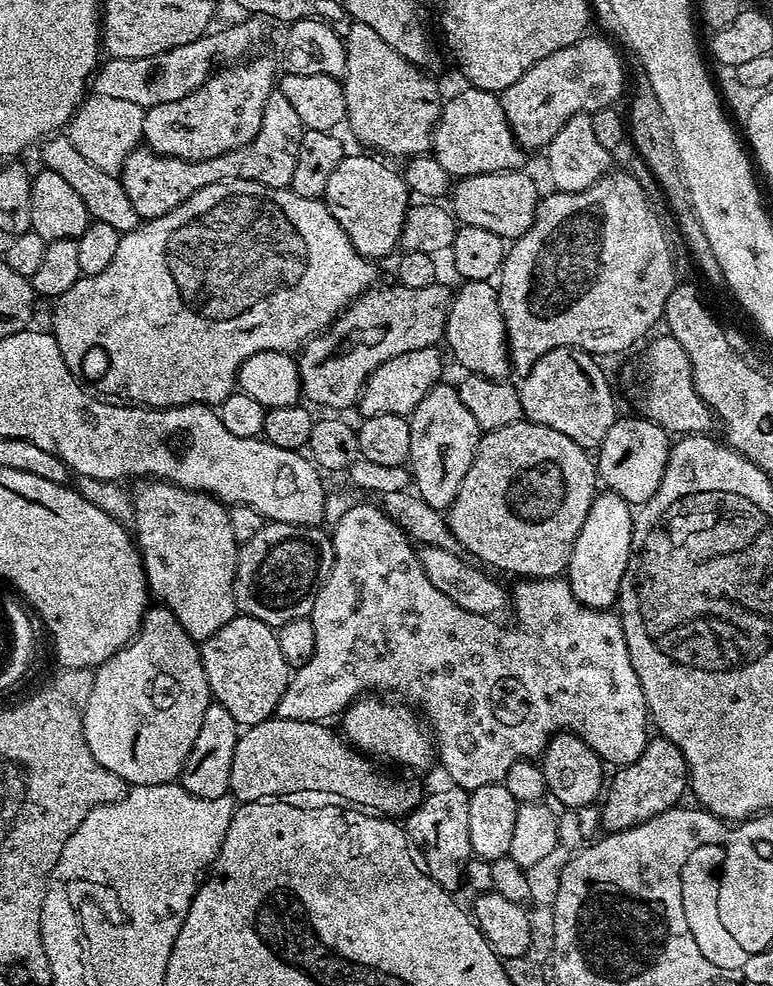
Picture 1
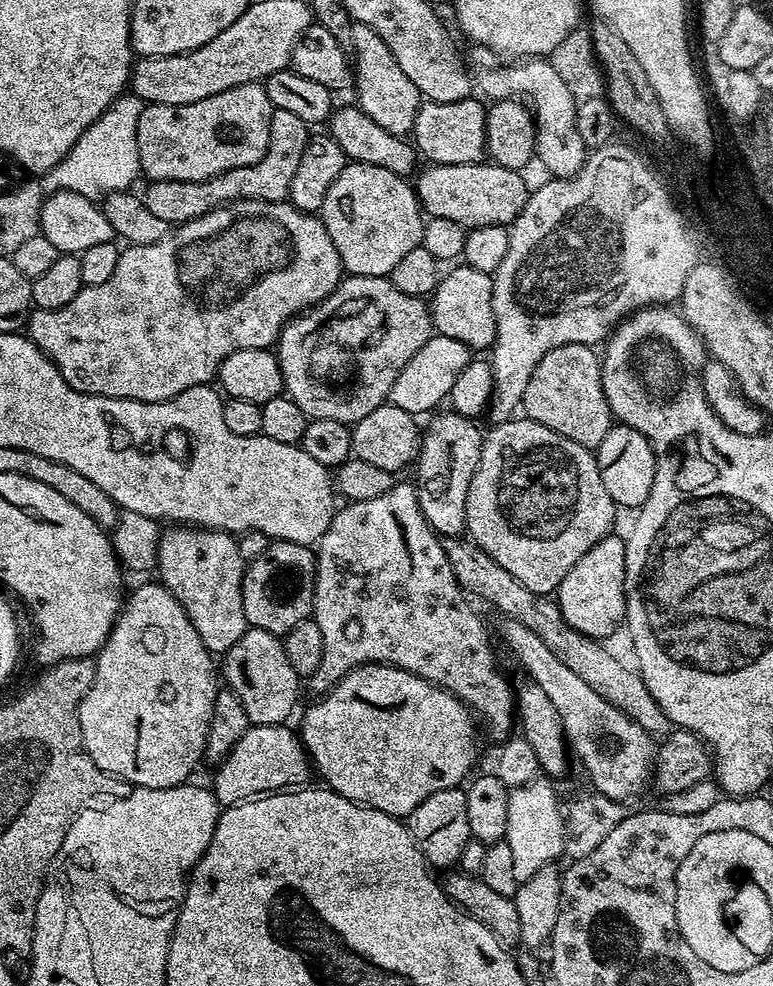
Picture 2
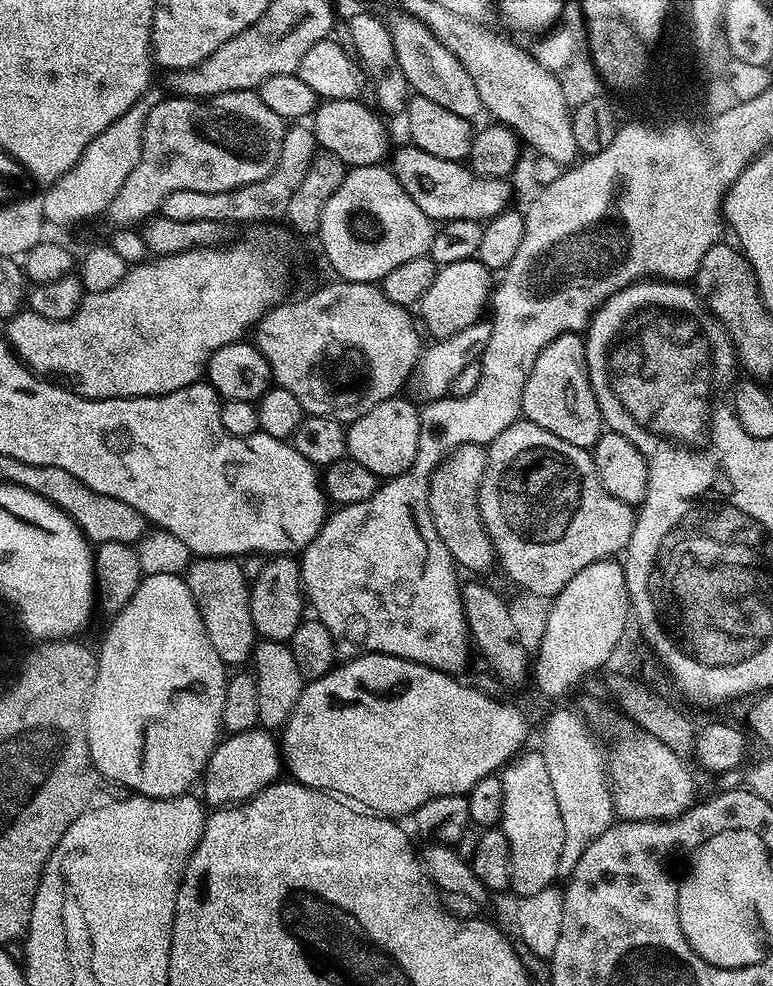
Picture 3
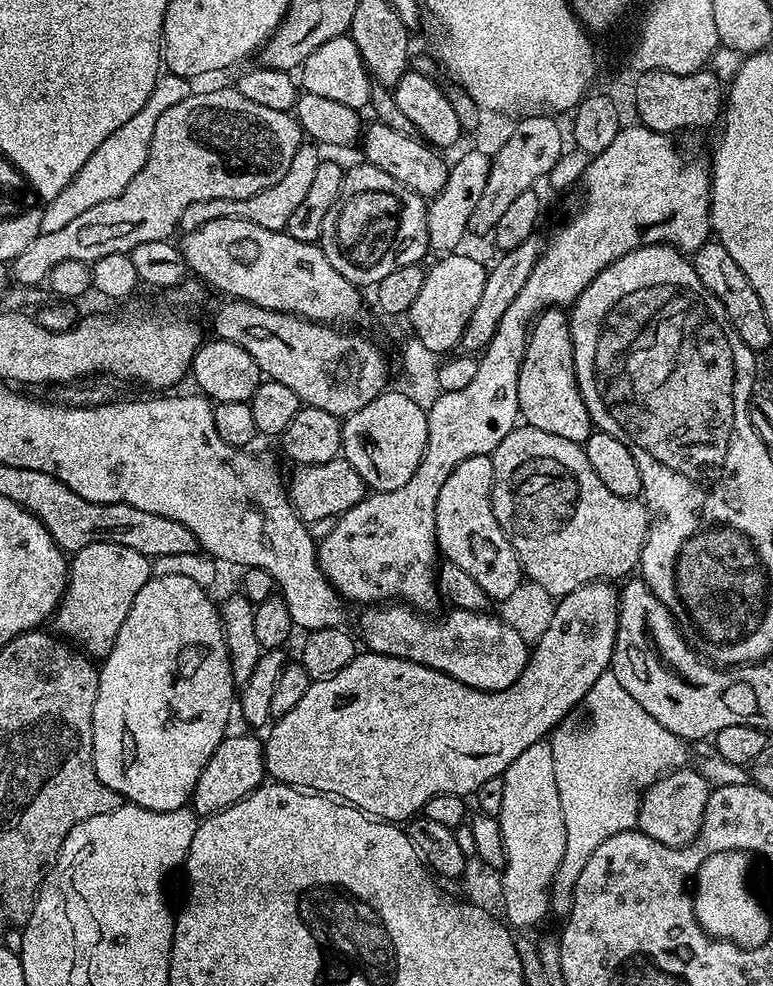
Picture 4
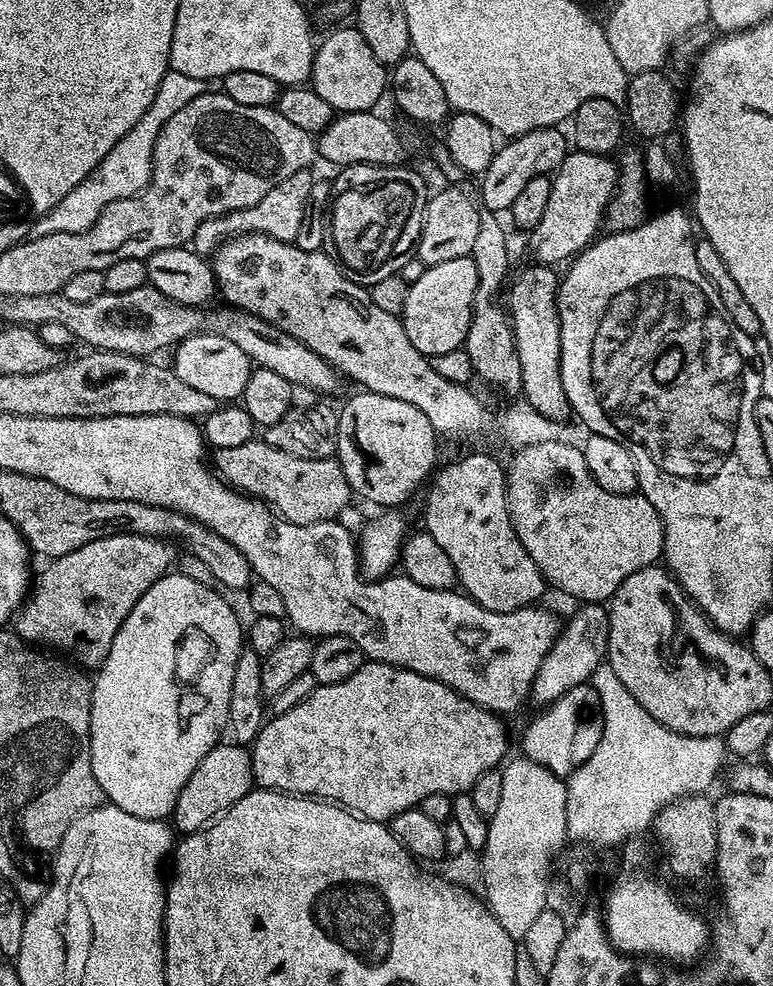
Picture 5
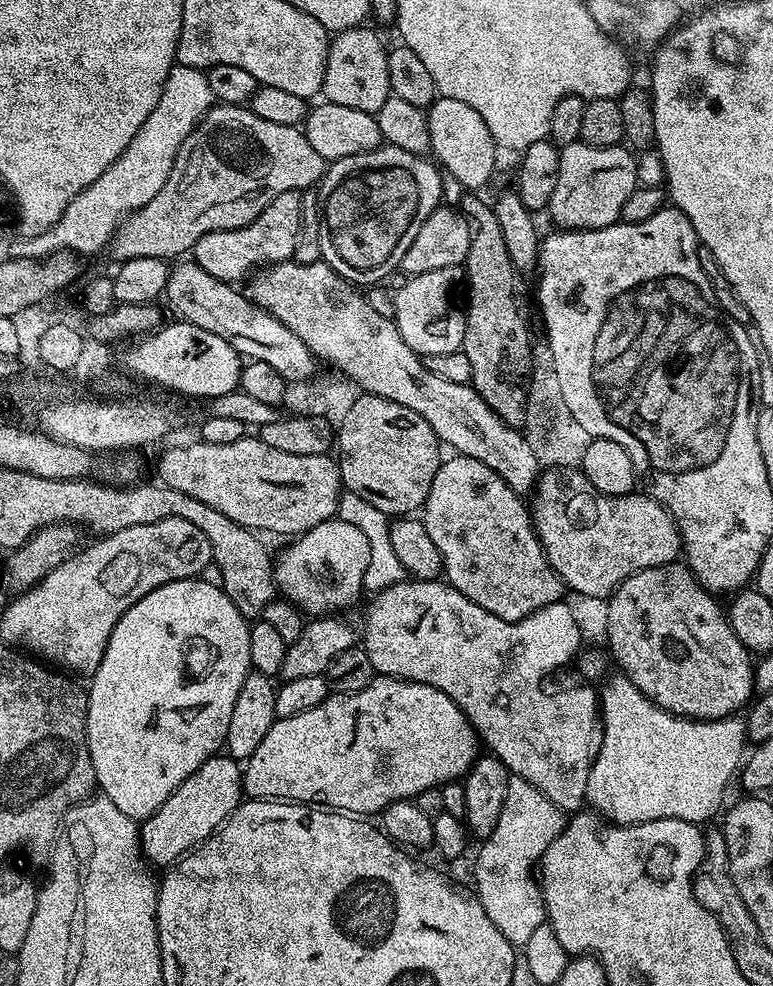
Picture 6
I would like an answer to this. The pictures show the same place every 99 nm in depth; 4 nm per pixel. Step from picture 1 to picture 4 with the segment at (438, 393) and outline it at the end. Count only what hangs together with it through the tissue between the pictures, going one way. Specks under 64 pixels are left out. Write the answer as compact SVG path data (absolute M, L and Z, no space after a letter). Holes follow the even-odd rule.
M471 456L454 466L438 494L436 542L444 560L462 566L462 570L486 590L489 601L501 602L517 590L522 582L522 569L514 546L506 538L502 526L498 526L498 518L494 518L493 486L491 456Z

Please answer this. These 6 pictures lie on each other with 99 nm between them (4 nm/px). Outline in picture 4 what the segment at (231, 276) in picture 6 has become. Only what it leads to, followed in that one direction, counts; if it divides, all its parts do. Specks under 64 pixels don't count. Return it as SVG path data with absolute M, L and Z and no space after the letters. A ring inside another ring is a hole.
M301 143L298 154L294 154L290 166L286 169L286 174L282 174L282 178L278 178L278 182L274 182L274 186L270 186L250 198L194 202L190 206L186 206L186 210L182 210L179 231L181 233L193 232L206 226L206 222L214 222L218 218L242 218L246 222L258 222L258 226L266 226L266 230L285 231L291 216L294 215L294 210L298 210L298 205L306 199L306 193L310 190L312 179L315 177L322 159L322 153L319 151L321 152L321 149L315 143Z

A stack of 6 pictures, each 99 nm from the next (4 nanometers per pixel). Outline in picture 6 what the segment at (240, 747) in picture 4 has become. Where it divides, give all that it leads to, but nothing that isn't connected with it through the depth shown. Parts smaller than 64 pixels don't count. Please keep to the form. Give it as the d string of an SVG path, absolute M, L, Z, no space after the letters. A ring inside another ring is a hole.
M227 754L211 756L154 814L150 814L139 825L140 850L149 865L171 866L181 856L188 855L193 848L204 843L216 829L220 828L232 811L242 802L244 773L241 761L233 760Z

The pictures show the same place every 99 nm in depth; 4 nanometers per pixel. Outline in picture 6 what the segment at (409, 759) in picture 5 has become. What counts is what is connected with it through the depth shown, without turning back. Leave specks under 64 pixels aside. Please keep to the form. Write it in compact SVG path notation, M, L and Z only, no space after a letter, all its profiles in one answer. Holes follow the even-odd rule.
M376 674L373 675L372 681L366 686L362 686L362 690L329 694L321 704L314 706L314 710L302 710L302 714L294 714L290 718L277 718L270 726L270 730L266 730L266 738L262 738L258 750L254 750L254 754L243 765L243 795L254 800L281 800L323 806L329 810L339 810L361 818L368 818L371 817L371 812L373 814L383 812L384 808L390 806L394 800L411 800L418 794L422 794L422 790L439 788L459 781L476 761L478 755L476 744L478 748L478 737L475 730L472 729L472 724L466 718L466 714L462 714L460 707L445 692L434 686L426 686L422 682L410 682L393 676Z

